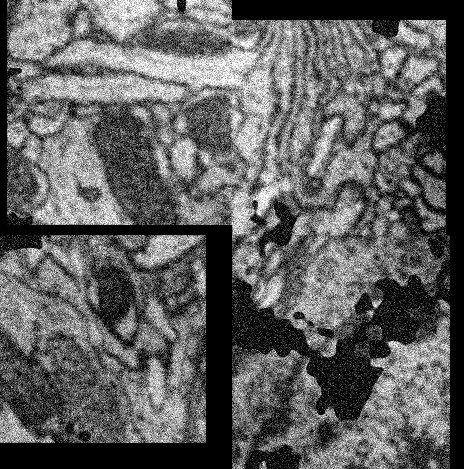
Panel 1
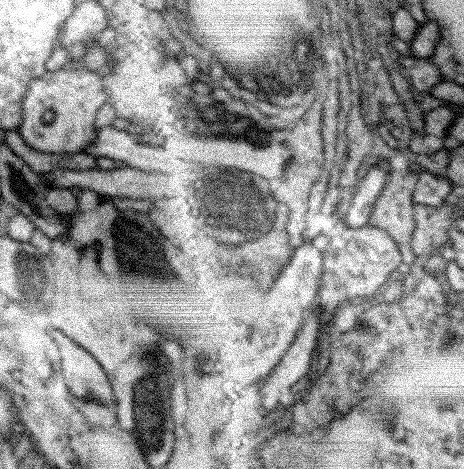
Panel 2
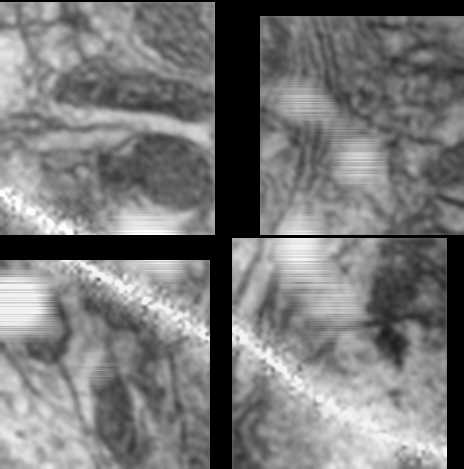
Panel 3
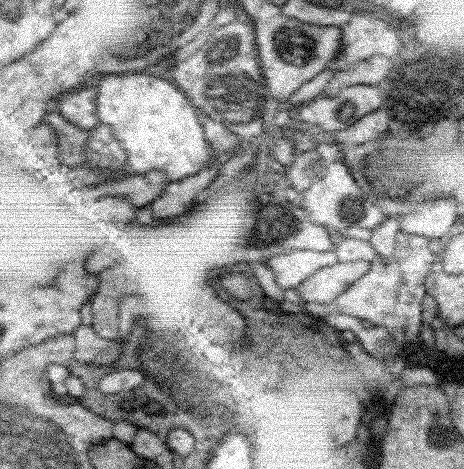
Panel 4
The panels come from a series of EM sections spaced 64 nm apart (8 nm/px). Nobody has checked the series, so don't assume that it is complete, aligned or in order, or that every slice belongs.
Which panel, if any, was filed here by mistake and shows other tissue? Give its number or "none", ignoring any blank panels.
4

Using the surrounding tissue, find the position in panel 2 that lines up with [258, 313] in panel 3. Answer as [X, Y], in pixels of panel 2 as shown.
[316, 348]

